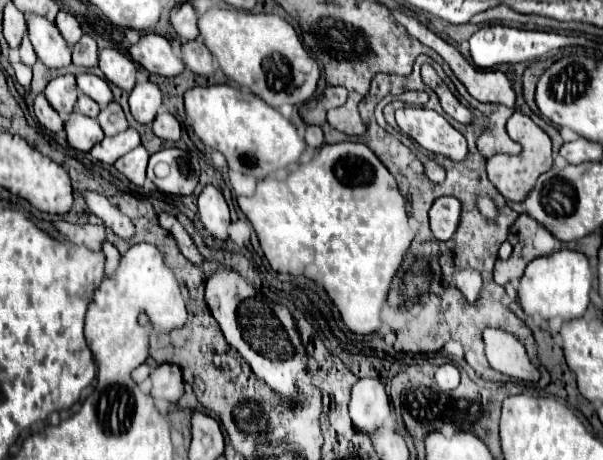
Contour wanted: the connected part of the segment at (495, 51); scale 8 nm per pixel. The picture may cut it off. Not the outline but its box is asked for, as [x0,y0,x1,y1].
[469,25,579,69]

